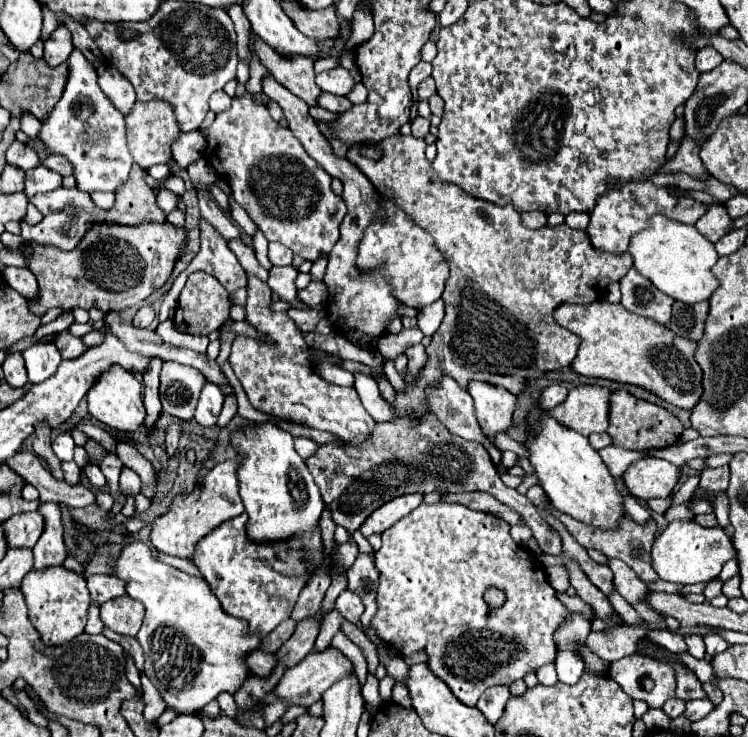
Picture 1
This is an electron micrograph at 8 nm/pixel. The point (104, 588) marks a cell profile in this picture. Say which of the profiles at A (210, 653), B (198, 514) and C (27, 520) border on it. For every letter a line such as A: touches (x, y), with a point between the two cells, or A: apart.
A: touches (121, 579)
B: apart
C: apart

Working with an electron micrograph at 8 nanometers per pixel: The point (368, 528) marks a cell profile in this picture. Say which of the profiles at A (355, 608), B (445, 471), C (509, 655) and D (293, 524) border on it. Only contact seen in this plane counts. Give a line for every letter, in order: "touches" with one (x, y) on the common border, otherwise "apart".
A: apart
B: touches (387, 502)
C: touches (401, 518)
D: apart

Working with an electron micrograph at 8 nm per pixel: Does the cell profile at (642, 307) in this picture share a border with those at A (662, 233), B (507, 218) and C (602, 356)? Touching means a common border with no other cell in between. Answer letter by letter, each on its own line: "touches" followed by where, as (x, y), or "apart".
A: touches (653, 284)
B: touches (626, 272)
C: touches (641, 316)

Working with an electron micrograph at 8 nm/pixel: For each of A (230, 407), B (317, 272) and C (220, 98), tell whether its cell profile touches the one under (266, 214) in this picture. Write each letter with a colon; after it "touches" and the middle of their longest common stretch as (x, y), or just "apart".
A: apart
B: touches (319, 256)
C: touches (227, 108)

